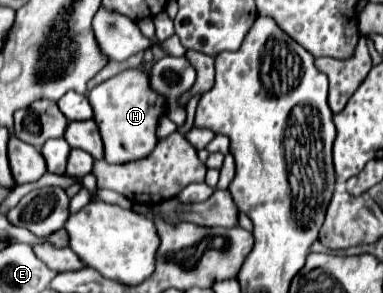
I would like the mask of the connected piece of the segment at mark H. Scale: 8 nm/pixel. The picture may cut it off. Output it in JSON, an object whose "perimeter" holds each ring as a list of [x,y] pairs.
{"perimeter":[[[127,69],[89,91],[89,103],[95,111],[95,121],[103,135],[105,159],[111,163],[135,161],[137,155],[147,155],[157,145],[157,125],[167,115],[167,99],[151,87],[151,77],[145,69]]]}

